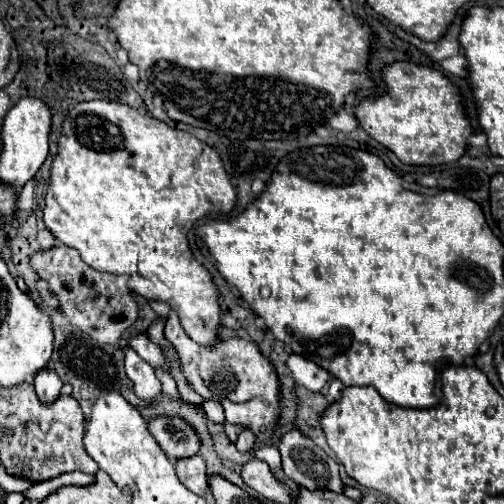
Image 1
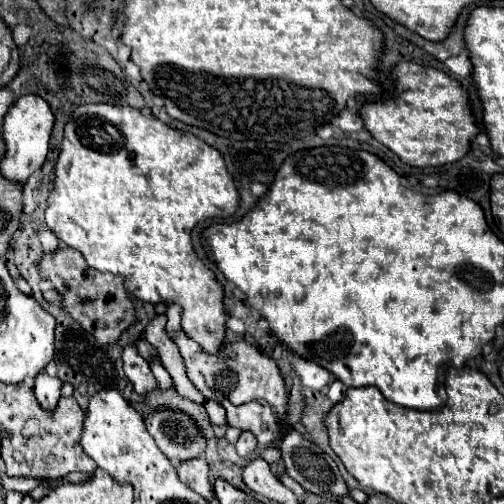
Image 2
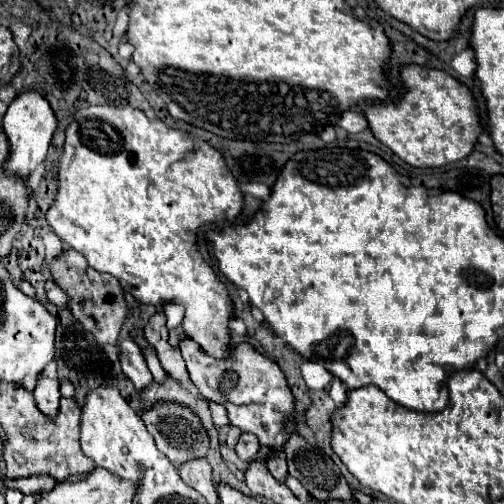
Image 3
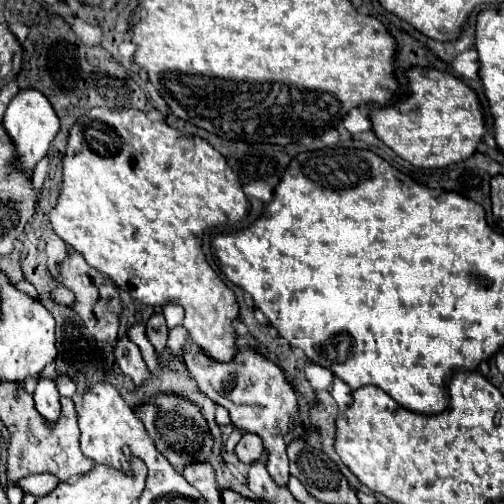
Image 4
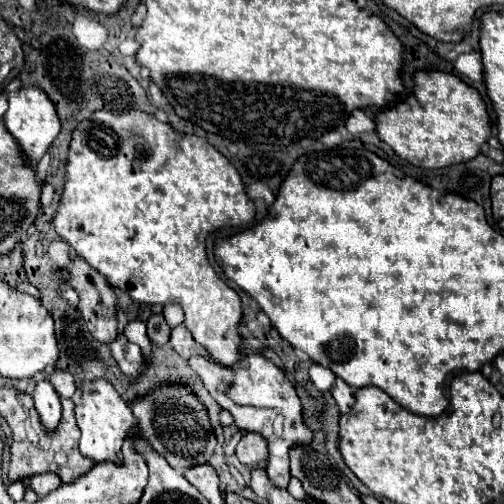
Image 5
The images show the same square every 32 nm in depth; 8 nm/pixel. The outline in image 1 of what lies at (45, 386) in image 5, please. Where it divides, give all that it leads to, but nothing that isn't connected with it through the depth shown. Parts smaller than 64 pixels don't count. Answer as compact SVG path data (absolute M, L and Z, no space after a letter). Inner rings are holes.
M42 368L34 376L34 388L36 388L36 394L40 396L40 400L44 400L44 402L50 404L50 402L54 402L60 396L62 380L58 378L56 372L50 372L50 370Z

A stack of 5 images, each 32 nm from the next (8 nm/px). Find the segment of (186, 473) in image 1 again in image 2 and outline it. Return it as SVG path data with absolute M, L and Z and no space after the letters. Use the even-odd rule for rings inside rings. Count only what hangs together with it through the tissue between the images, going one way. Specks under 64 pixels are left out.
M202 456L200 458L192 458L192 460L184 460L178 466L178 478L188 488L192 488L196 494L202 494L206 500L214 498L212 482L208 478L208 464L206 464L206 460Z

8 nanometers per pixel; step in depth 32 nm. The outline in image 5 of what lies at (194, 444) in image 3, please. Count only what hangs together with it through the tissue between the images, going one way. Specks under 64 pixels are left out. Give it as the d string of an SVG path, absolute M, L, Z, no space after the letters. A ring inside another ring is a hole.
M162 386L144 398L138 398L132 404L132 412L138 418L144 438L150 440L152 448L162 454L174 470L182 472L188 466L208 464L210 456L214 454L216 436L212 432L208 414L190 390L182 386Z

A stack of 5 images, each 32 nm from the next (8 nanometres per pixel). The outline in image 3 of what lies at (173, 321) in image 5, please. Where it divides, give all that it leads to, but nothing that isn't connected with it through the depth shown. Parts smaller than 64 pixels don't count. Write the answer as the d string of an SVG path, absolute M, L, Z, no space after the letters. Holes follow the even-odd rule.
M166 304L164 306L164 314L168 318L168 330L172 330L172 328L178 328L178 325L181 325L184 317L184 308L178 304Z

